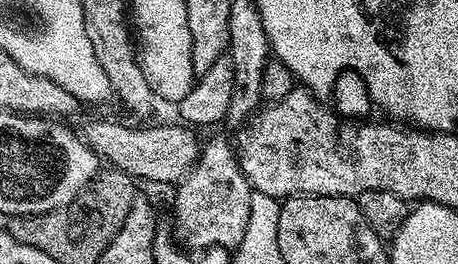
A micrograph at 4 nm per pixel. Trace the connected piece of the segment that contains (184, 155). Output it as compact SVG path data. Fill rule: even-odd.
M95 119L84 129L81 139L104 164L116 171L123 171L139 181L148 179L151 183L175 185L199 160L201 150L200 140L195 140L196 132L190 126L175 123L163 123L160 127L143 127L140 131L134 131L131 127L122 127L107 119Z

